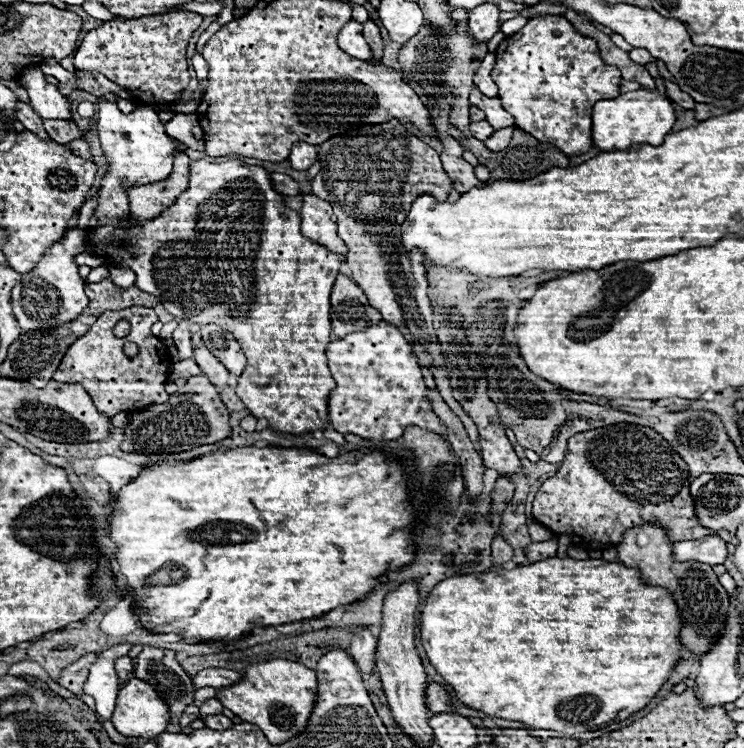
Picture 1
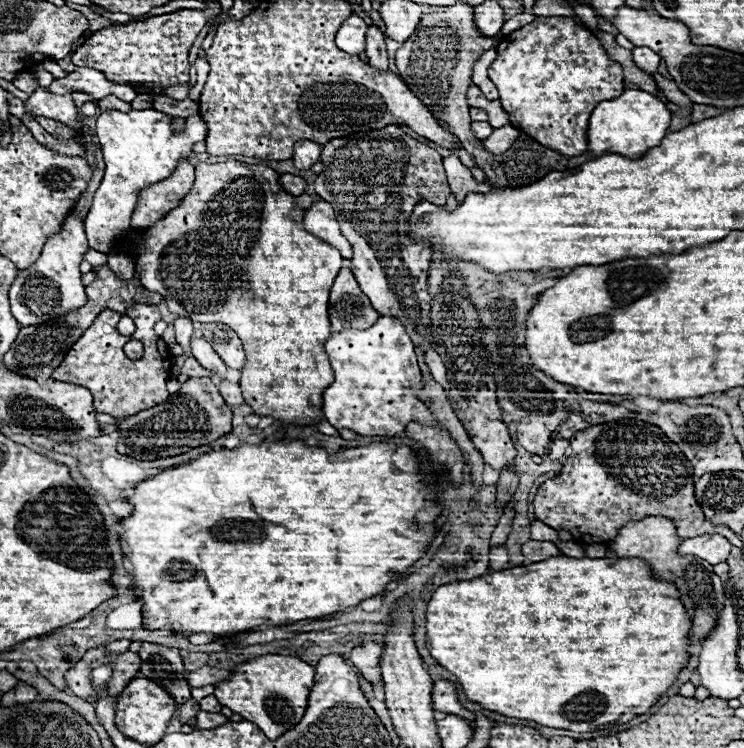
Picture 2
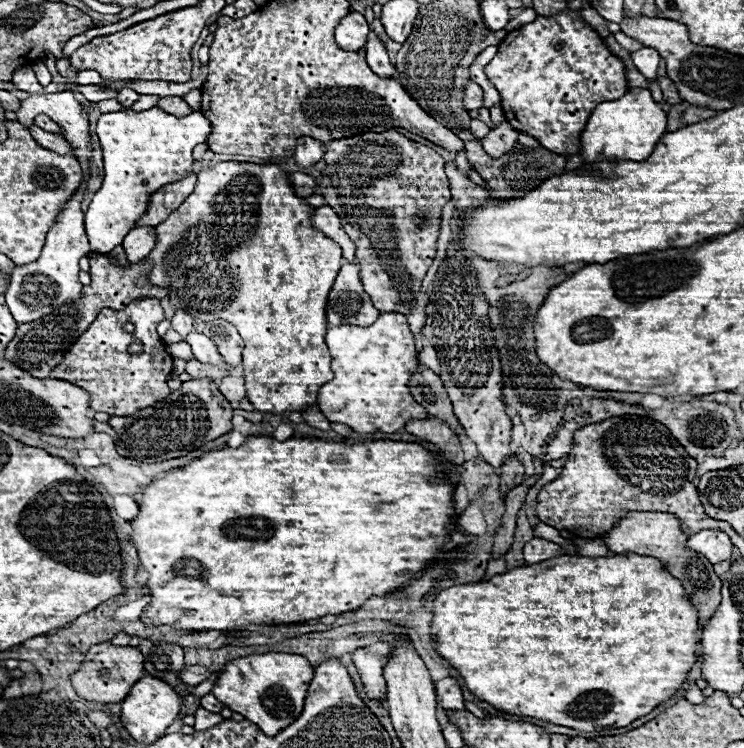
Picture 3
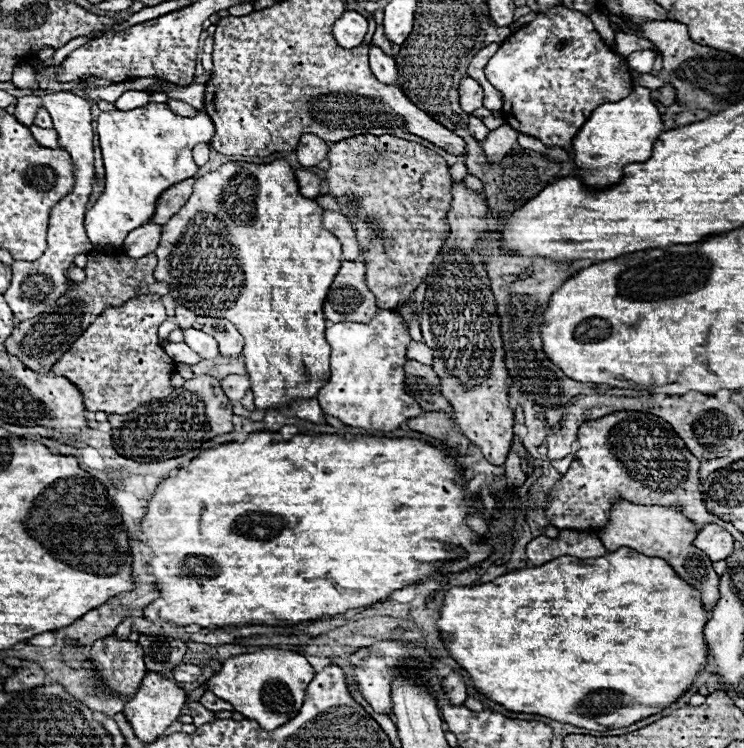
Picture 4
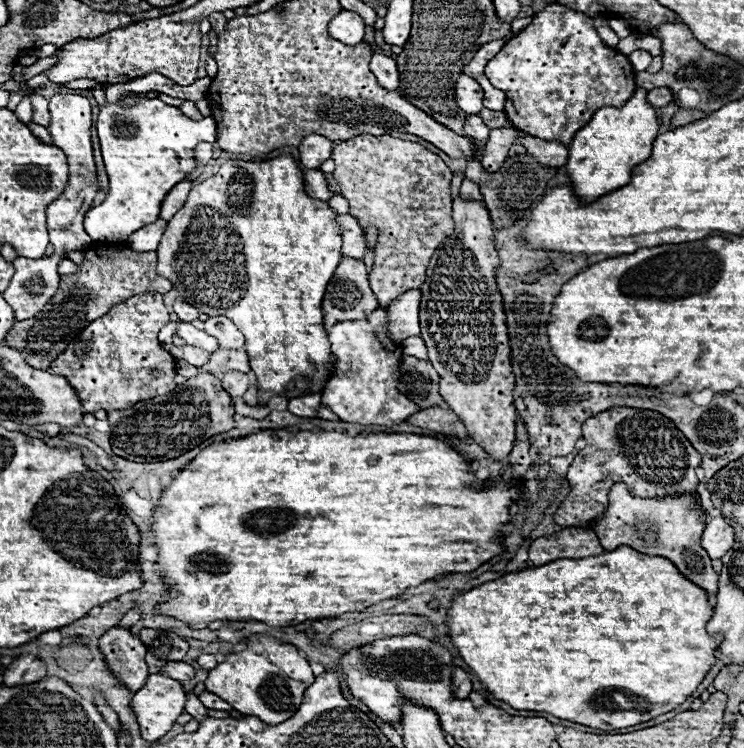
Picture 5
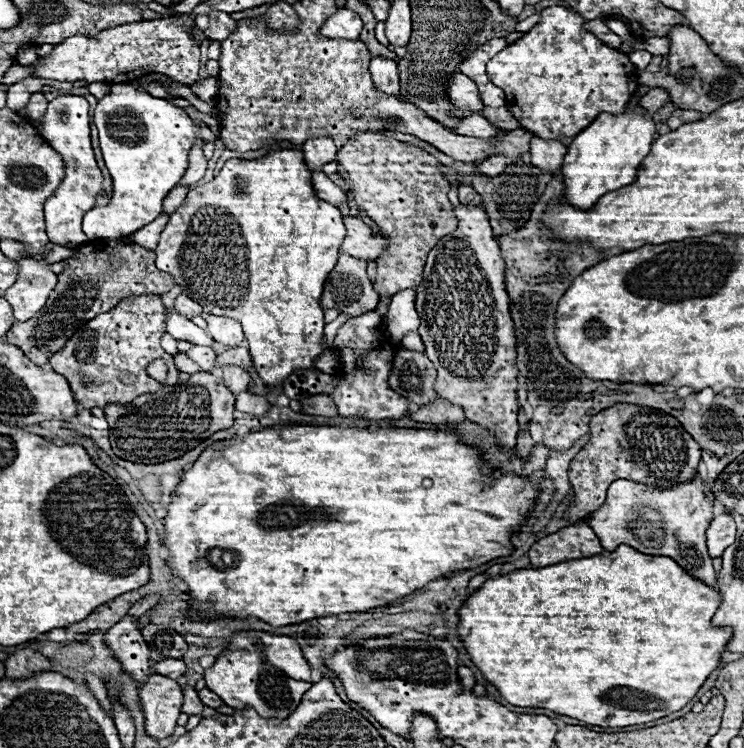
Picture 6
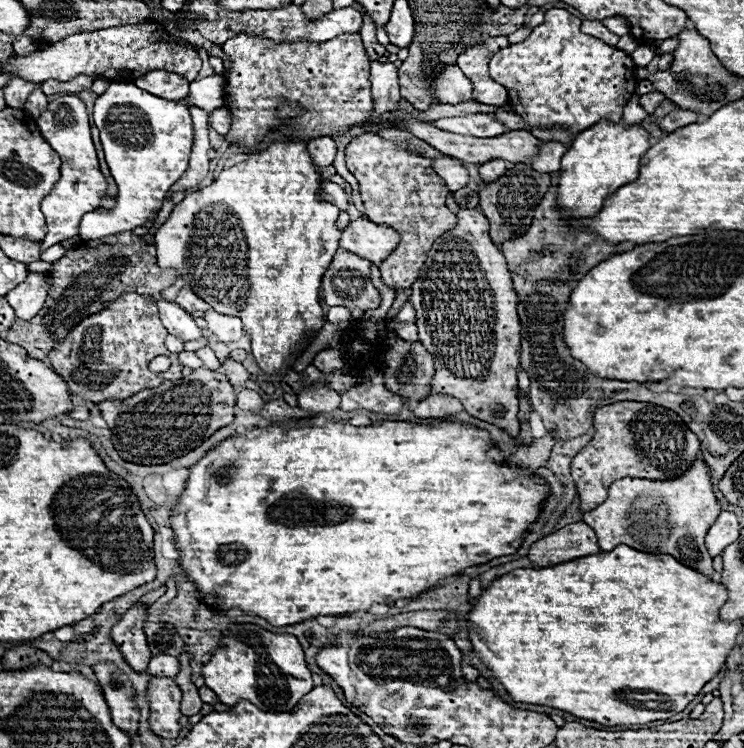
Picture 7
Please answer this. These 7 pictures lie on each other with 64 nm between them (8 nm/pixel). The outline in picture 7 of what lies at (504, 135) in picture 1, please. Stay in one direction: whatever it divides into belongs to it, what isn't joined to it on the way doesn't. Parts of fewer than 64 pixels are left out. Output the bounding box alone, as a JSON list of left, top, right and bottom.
[480,160,506,184]

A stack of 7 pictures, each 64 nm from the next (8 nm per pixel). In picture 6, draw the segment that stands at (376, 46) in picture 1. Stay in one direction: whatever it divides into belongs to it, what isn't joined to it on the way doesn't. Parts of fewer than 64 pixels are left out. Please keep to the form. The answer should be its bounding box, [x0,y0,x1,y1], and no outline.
[370,58,400,96]

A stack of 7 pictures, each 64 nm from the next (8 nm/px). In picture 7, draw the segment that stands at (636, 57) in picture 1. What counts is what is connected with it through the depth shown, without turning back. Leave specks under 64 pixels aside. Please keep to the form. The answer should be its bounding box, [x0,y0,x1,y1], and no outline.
[630,46,656,66]

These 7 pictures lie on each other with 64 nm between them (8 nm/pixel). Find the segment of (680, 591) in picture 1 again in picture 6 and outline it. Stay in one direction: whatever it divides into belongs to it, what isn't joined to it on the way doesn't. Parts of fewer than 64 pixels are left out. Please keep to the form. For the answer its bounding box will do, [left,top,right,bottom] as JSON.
[586,474,716,586]

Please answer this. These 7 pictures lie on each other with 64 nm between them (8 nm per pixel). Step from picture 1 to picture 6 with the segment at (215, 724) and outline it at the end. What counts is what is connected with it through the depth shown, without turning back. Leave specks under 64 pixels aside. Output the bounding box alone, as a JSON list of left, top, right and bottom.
[178,676,204,716]

